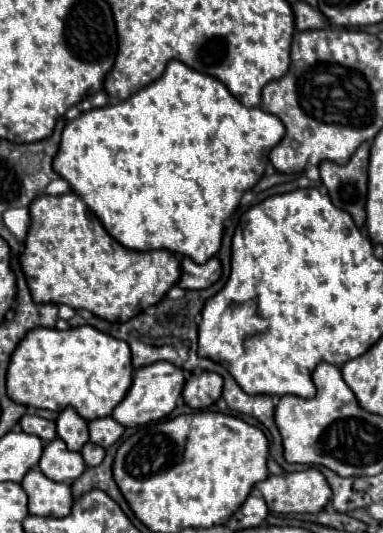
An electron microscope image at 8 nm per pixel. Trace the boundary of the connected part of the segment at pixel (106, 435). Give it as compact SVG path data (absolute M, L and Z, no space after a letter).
M112 416L106 418L96 418L92 422L88 422L88 430L90 430L90 442L108 448L112 446L124 432L124 426L114 422Z

